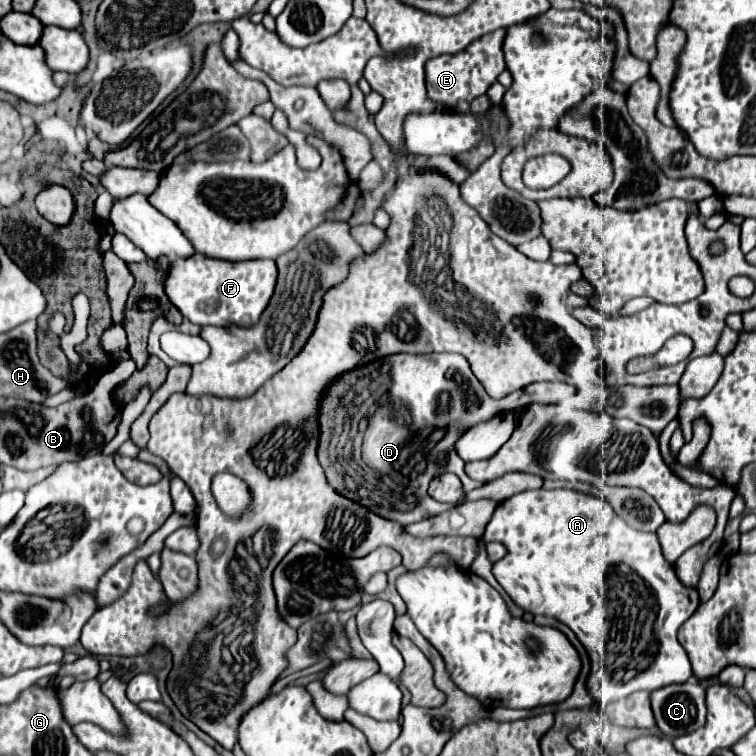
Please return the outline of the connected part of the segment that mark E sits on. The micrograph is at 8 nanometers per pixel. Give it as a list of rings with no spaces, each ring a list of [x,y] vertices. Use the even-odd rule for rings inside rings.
[[[496,29],[476,41],[472,41],[462,53],[456,55],[440,55],[426,63],[426,93],[430,101],[438,101],[440,111],[448,113],[468,113],[472,99],[480,97],[488,91],[488,87],[496,81],[496,77],[506,69],[504,53],[502,53],[504,29]]]

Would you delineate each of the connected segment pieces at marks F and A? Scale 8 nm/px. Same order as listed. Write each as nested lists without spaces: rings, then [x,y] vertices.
[[[194,253],[192,257],[176,259],[170,263],[164,289],[170,301],[180,309],[180,313],[200,327],[250,327],[260,319],[260,313],[266,309],[272,297],[276,273],[276,263],[268,259],[220,261],[204,257],[202,253]]]
[[[572,489],[522,491],[522,493],[518,493],[510,499],[502,501],[496,507],[490,523],[486,525],[482,541],[498,541],[506,547],[508,553],[500,561],[494,563],[494,577],[518,607],[522,607],[524,611],[528,611],[532,615],[550,615],[550,617],[562,621],[564,625],[568,625],[576,633],[578,641],[584,645],[584,649],[588,651],[590,661],[592,661],[592,671],[590,671],[590,677],[588,677],[588,683],[586,683],[588,691],[602,707],[608,705],[610,701],[628,697],[634,691],[656,691],[656,689],[672,685],[672,683],[684,683],[688,677],[692,677],[690,659],[688,659],[684,647],[678,643],[676,633],[678,633],[680,625],[698,609],[698,605],[700,605],[698,591],[694,587],[686,587],[678,581],[674,567],[662,557],[660,543],[658,543],[658,537],[654,533],[640,533],[640,531],[628,527],[604,499],[600,499],[596,495],[584,495],[584,493],[572,491]]]

